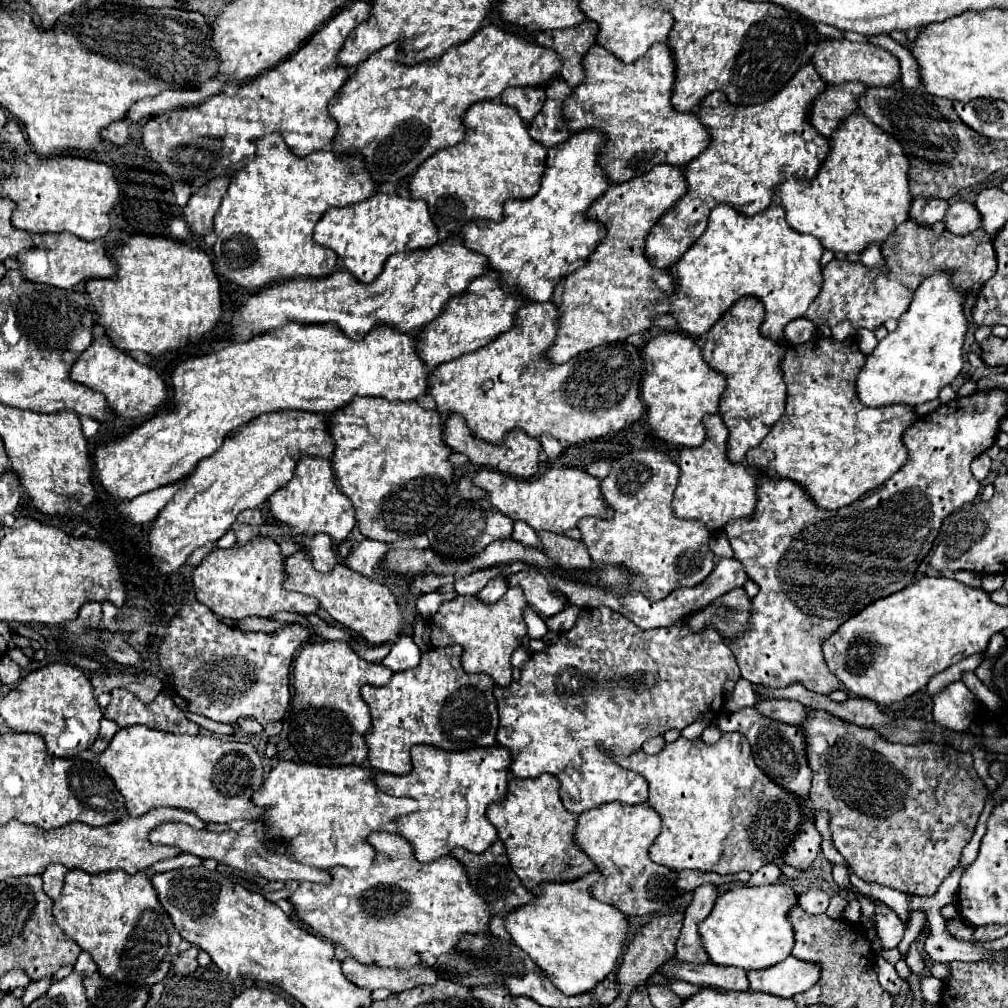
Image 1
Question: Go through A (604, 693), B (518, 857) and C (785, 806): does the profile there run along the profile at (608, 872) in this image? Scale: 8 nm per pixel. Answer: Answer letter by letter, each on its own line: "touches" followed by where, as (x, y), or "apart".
A: touches (608, 802)
B: touches (579, 847)
C: touches (654, 840)

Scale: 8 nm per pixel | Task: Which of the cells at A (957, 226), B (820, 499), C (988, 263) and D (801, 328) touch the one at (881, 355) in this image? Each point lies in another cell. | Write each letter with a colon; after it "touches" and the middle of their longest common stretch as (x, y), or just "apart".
A: apart
B: touches (874, 407)
C: touches (927, 277)
D: apart

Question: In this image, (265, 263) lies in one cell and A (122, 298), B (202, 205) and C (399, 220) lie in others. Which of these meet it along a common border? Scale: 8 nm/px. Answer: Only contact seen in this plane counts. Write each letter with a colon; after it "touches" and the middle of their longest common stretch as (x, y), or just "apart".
A: touches (214, 265)
B: touches (220, 203)
C: touches (322, 215)

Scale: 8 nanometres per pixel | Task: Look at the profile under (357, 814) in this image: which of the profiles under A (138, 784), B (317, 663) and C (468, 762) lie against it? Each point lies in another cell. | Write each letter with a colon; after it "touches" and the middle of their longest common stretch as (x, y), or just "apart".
A: touches (253, 803)
B: touches (332, 765)
C: touches (396, 796)

